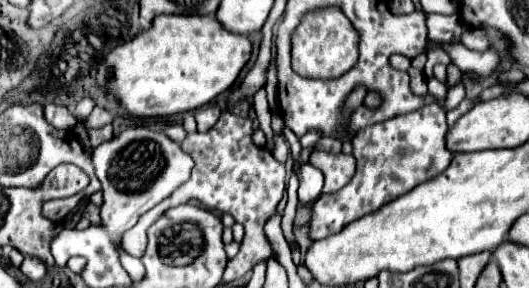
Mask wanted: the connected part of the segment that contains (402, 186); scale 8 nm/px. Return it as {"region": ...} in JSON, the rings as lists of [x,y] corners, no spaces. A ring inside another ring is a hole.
{"region":[[[430,104],[412,114],[404,114],[400,118],[390,118],[386,122],[360,128],[352,138],[352,154],[358,162],[356,176],[340,192],[322,194],[314,202],[308,238],[320,240],[330,234],[336,234],[346,224],[374,212],[382,204],[396,200],[418,184],[444,172],[452,158],[444,142],[446,132],[446,112],[438,104]]]}

